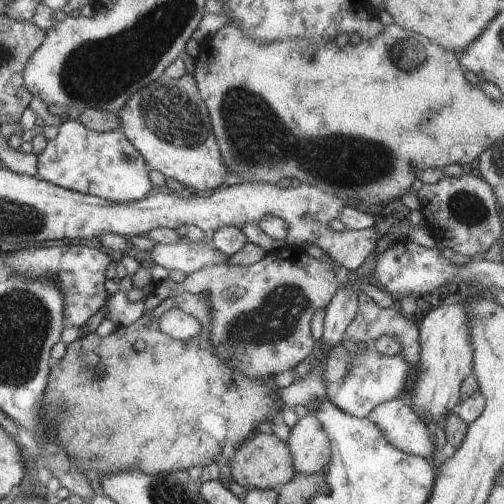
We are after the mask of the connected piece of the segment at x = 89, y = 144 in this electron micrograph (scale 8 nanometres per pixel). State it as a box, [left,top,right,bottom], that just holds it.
[38,117,153,203]

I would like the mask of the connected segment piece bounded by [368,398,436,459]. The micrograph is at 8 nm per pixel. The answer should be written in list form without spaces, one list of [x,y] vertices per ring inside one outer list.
[[[394,398],[376,405],[368,414],[368,420],[378,426],[386,440],[398,450],[425,459],[434,458],[433,434],[402,400]]]

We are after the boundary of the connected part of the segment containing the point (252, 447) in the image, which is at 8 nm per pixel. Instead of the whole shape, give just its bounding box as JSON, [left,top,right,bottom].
[230,430,296,490]

